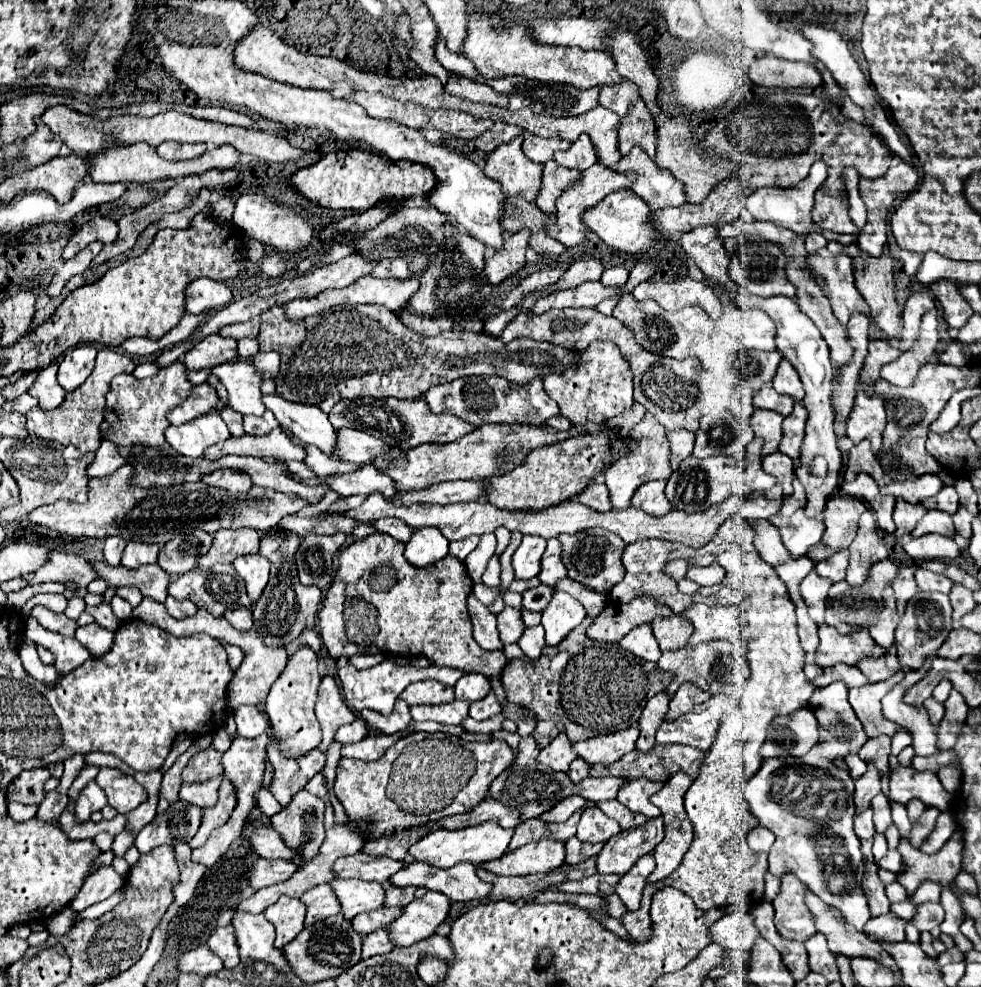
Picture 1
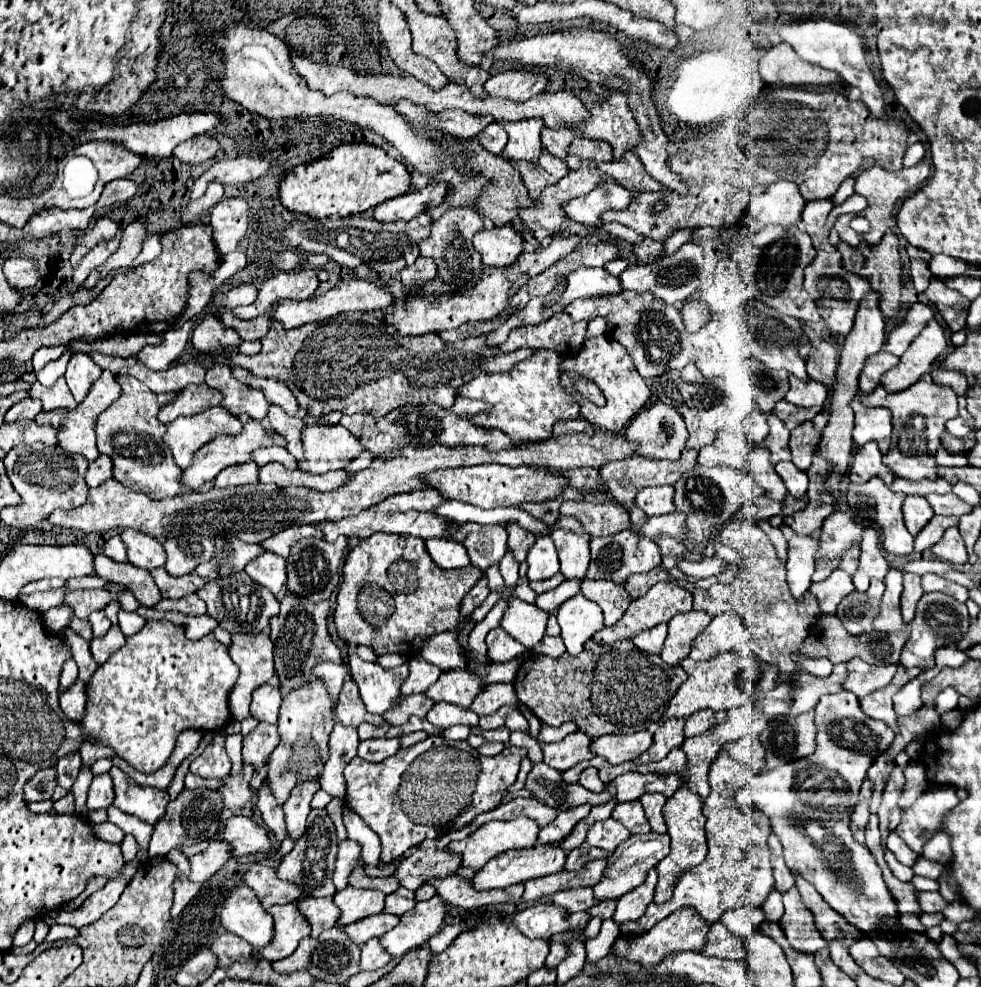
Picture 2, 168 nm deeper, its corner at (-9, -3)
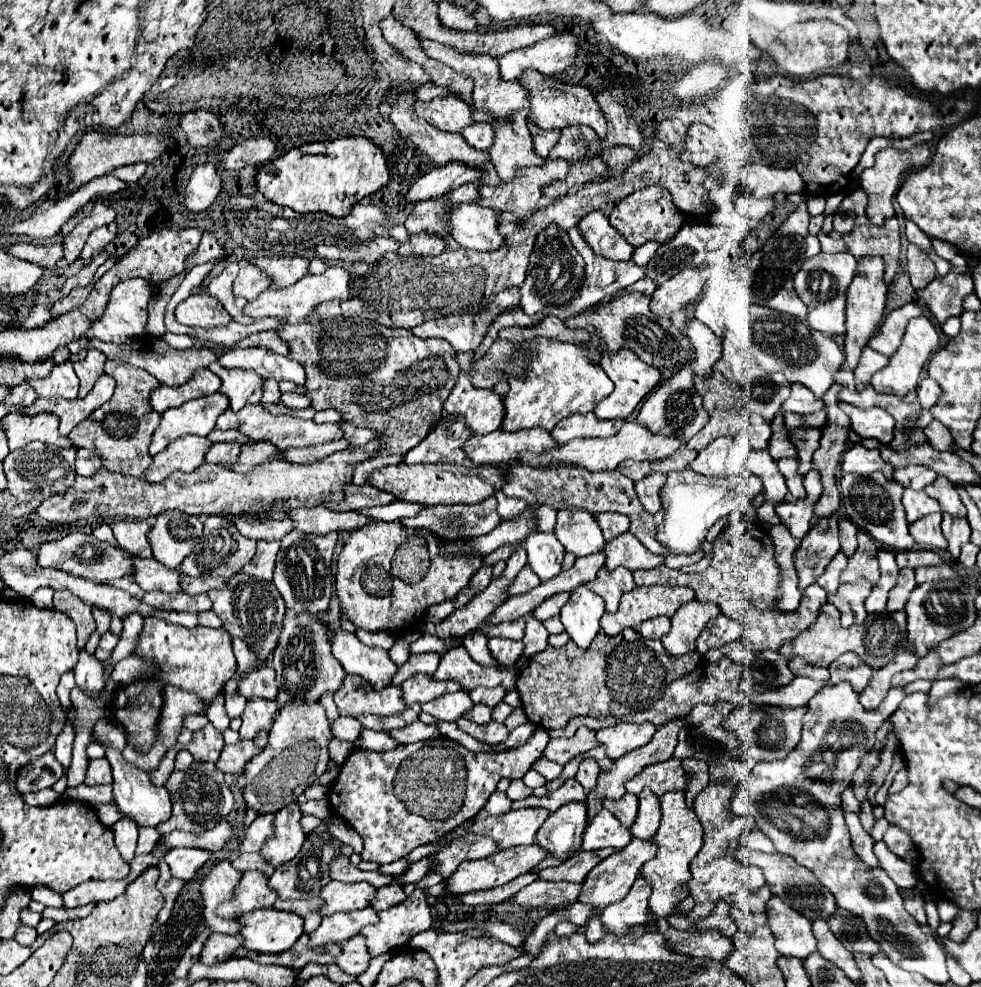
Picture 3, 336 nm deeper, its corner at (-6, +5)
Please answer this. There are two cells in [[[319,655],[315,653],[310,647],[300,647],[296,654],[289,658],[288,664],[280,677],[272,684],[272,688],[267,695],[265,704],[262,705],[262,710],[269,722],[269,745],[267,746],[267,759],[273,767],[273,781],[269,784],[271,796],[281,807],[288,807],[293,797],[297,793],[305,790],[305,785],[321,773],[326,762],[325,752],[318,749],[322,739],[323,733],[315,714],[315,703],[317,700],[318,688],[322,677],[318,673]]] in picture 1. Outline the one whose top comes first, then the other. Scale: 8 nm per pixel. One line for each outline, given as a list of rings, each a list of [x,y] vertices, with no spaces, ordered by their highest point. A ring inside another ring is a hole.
[[[308,646],[300,647],[296,651],[296,654],[292,658],[289,658],[284,671],[282,671],[276,682],[272,684],[266,702],[262,705],[262,710],[268,718],[269,731],[273,734],[273,737],[276,737],[283,758],[306,756],[307,753],[313,752],[313,749],[317,749],[323,739],[323,733],[315,714],[318,688],[322,680],[320,673],[318,673],[318,664],[319,655],[315,651]]]
[[[269,734],[267,759],[273,767],[273,781],[269,784],[271,796],[281,807],[288,807],[297,793],[305,790],[305,785],[321,773],[326,762],[325,752],[313,749],[313,752],[299,758],[283,758],[279,743],[273,734]]]

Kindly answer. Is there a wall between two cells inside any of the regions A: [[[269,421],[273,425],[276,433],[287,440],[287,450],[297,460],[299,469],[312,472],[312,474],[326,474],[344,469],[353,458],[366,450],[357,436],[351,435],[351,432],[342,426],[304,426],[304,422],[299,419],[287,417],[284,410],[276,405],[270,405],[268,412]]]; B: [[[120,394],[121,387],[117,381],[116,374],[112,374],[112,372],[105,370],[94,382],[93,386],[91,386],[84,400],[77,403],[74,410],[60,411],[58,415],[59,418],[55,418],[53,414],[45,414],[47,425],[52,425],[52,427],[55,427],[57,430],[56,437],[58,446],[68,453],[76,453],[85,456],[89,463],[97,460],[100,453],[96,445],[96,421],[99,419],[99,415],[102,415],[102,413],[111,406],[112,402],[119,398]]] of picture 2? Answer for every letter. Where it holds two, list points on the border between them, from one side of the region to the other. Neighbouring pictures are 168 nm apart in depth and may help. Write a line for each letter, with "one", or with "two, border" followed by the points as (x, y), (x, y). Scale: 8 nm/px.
A: two, border (304, 426), (301, 431), (303, 457), (297, 461)
B: one

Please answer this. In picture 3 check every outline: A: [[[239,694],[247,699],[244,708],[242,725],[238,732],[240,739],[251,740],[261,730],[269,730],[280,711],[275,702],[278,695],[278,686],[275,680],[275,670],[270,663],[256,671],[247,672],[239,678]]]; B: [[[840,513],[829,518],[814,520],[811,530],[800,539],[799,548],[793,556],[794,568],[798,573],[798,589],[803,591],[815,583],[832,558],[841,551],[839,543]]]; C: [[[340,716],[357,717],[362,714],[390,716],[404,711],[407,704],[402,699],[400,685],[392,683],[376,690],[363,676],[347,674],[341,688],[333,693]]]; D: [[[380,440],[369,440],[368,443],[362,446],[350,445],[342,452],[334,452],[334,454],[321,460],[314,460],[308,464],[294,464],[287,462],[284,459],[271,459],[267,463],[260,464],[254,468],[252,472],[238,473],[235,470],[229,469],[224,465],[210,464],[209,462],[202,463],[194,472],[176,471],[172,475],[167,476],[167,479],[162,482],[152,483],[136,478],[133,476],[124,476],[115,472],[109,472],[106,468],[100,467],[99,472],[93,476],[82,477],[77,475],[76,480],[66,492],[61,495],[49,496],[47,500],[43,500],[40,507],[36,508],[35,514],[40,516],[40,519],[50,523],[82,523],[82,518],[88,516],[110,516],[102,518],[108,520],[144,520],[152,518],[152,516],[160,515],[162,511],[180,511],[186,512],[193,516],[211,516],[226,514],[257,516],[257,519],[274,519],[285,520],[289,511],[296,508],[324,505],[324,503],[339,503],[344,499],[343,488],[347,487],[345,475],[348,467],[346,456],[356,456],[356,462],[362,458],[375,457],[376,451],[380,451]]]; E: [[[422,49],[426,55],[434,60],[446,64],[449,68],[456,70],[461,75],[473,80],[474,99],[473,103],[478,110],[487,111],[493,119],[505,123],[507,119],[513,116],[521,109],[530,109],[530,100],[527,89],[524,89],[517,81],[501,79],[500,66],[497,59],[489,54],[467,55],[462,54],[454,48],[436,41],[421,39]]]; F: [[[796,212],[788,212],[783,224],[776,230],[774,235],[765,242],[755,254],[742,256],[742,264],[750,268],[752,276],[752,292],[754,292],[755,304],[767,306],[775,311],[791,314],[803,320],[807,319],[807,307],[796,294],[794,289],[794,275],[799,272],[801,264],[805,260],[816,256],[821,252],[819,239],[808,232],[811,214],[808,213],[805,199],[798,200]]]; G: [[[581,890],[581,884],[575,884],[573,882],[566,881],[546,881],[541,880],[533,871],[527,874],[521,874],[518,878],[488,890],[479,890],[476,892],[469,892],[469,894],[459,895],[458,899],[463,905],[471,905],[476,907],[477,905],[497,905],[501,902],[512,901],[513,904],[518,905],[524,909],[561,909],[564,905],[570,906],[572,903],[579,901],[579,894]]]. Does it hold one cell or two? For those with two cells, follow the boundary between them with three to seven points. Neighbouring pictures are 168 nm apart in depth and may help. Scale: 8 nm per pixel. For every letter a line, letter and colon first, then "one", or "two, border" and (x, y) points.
A: two, border (247, 700), (256, 696), (274, 700)
B: one
C: one
D: one
E: one
F: one
G: two, border (538, 879), (520, 889), (511, 900)

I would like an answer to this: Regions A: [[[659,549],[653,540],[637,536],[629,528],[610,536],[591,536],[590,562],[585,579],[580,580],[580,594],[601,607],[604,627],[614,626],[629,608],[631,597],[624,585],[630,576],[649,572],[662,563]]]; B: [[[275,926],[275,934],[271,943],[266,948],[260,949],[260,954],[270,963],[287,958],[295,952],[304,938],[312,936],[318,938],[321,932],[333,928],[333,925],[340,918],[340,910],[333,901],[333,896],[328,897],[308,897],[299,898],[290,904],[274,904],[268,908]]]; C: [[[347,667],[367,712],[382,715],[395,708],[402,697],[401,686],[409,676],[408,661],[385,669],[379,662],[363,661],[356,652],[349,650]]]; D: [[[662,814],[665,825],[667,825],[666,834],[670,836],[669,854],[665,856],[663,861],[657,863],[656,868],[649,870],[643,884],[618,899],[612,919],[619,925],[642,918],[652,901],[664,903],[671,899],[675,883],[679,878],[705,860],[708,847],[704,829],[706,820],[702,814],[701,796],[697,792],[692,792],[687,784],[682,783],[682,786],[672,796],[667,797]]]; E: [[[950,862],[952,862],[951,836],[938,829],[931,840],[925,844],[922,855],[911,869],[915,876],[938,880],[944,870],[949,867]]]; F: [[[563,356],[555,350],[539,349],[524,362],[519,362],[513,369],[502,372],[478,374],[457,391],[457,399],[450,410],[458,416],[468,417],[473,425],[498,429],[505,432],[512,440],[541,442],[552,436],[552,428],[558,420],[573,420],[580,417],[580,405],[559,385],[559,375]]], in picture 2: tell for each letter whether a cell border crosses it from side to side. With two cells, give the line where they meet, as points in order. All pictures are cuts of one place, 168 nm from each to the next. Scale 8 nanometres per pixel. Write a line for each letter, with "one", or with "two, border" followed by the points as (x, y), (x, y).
A: two, border (585, 577), (588, 579), (609, 579), (612, 582), (623, 585)
B: two, border (298, 901), (298, 910), (310, 925), (310, 935)
C: one
D: two, border (656, 868), (657, 880), (653, 890), (654, 900)
E: two, border (921, 855), (927, 859), (937, 861), (946, 867)
F: two, border (457, 398), (469, 396), (483, 400), (489, 406), (483, 413), (471, 414), (468, 417)

